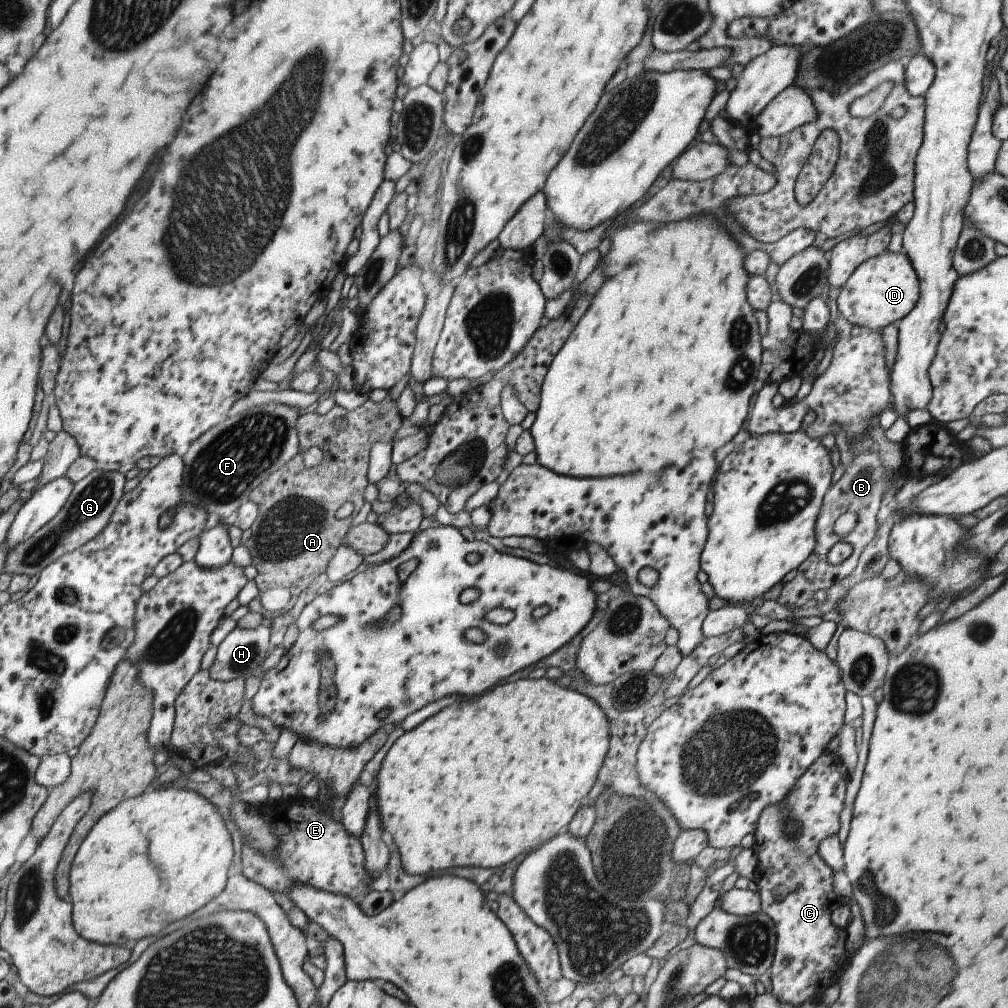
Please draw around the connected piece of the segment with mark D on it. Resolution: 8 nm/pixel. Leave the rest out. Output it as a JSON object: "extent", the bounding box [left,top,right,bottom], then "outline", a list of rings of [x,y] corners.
{"extent":[837,249,920,330],"outline":[[[888,249],[878,256],[869,258],[859,264],[848,280],[840,288],[837,296],[837,307],[840,314],[846,318],[851,325],[860,326],[863,330],[883,330],[886,326],[897,323],[906,318],[920,300],[920,286],[918,276],[907,255],[893,253]]]}

